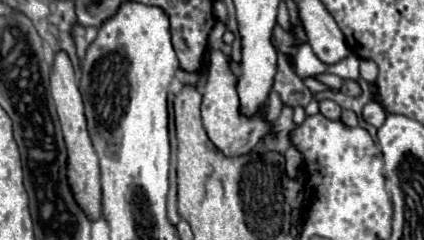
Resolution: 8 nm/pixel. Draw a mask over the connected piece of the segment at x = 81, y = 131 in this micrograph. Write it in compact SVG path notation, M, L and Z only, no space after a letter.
M57 51L51 67L51 91L53 99L57 105L57 113L61 119L63 135L65 135L65 145L69 151L69 183L73 187L73 195L81 207L85 207L85 213L91 219L97 219L101 215L101 181L99 181L99 159L93 149L91 137L87 133L87 121L85 121L85 109L83 109L83 99L77 87L75 71L71 65L71 59L65 51Z

